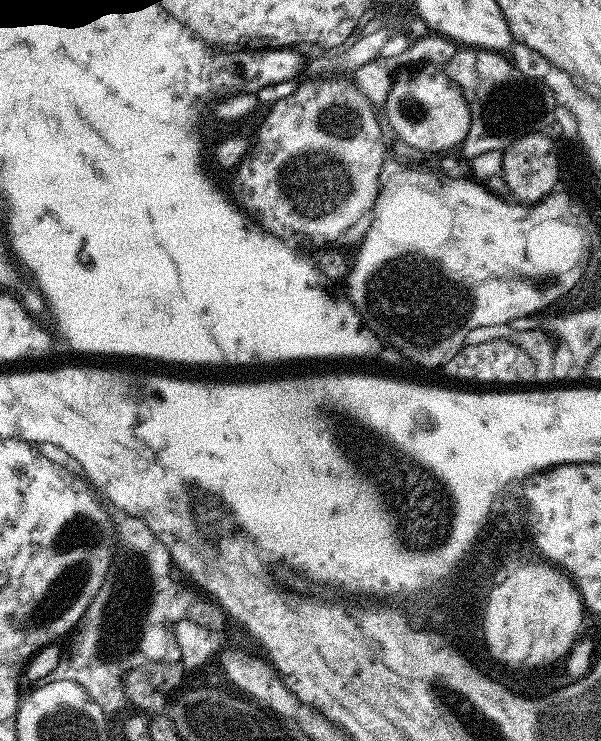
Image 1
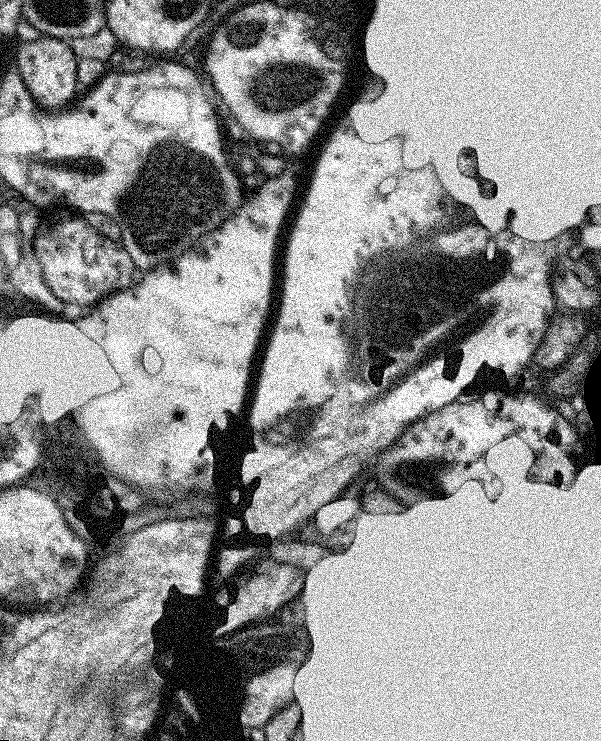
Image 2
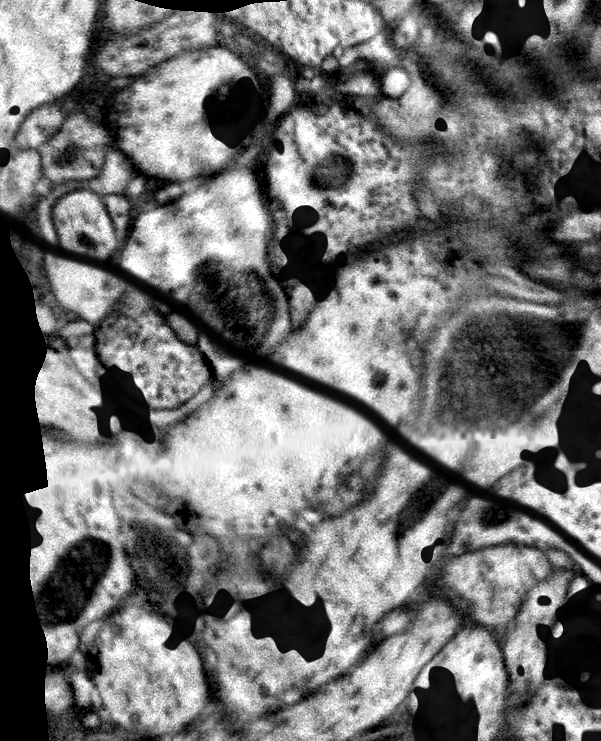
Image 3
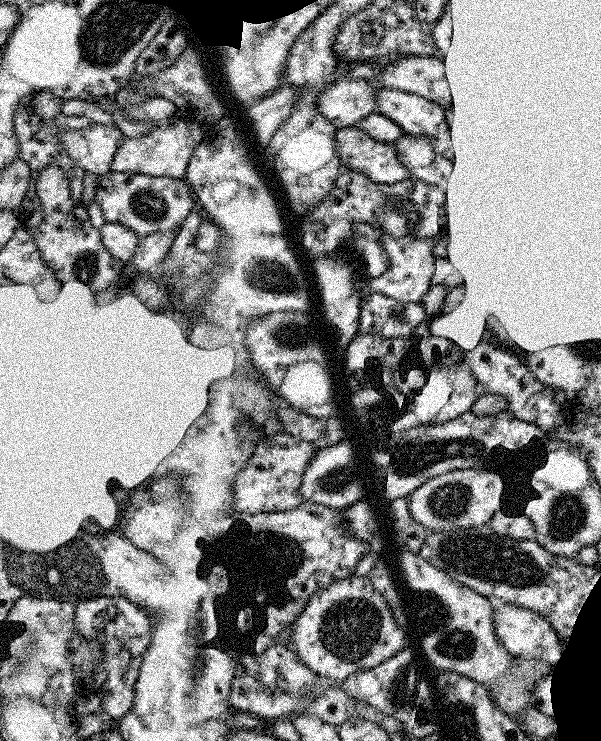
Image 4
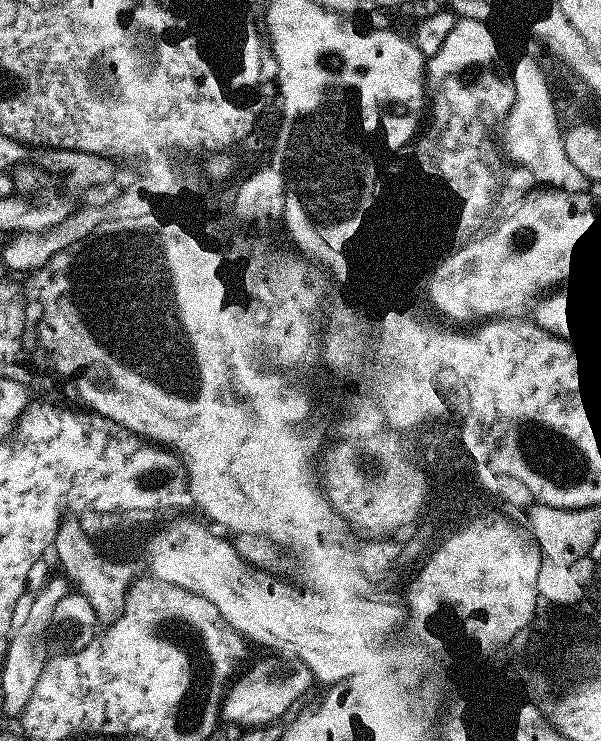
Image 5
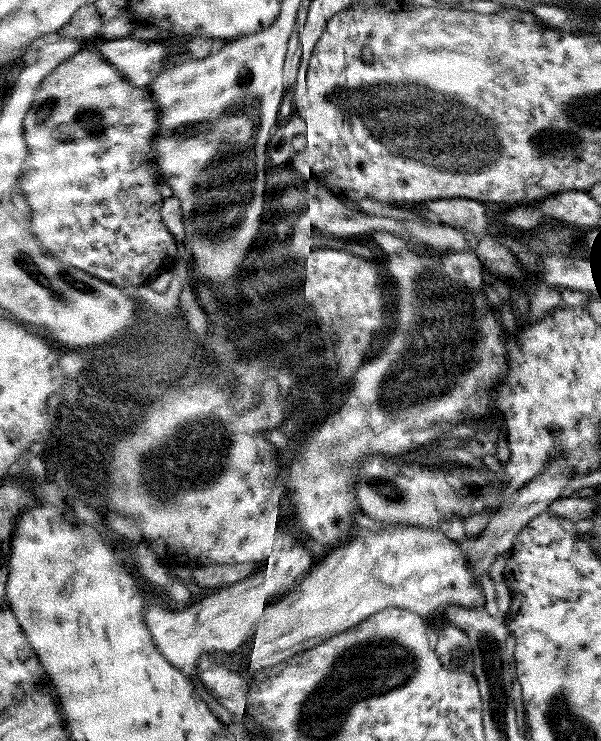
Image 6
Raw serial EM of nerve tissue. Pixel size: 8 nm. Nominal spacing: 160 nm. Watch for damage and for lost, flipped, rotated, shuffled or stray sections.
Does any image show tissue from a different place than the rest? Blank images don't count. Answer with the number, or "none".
4

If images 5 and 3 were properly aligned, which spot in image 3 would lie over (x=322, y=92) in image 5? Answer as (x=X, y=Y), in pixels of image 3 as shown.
(x=228, y=260)

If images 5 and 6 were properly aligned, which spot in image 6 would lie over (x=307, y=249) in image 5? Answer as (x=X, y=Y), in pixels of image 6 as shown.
(x=251, y=252)

